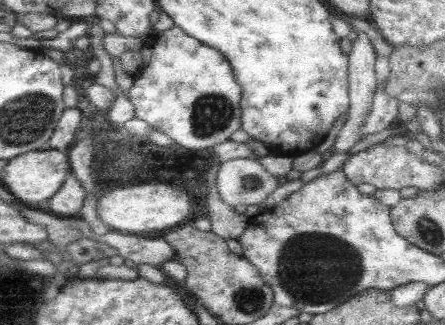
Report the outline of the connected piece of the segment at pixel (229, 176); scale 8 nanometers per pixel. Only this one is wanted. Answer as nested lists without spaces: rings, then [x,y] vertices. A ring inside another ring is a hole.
[[[255,157],[232,158],[219,163],[215,185],[222,203],[259,205],[278,187],[278,178],[266,172]]]

